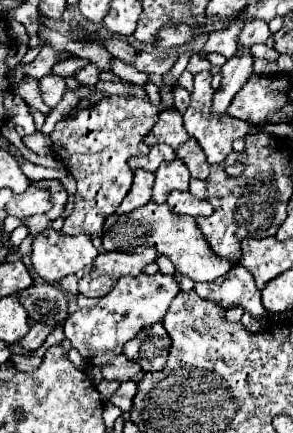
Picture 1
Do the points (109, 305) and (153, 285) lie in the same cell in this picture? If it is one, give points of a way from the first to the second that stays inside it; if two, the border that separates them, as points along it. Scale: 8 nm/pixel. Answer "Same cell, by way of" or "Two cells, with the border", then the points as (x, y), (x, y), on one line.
Same cell, by way of (120, 302)

